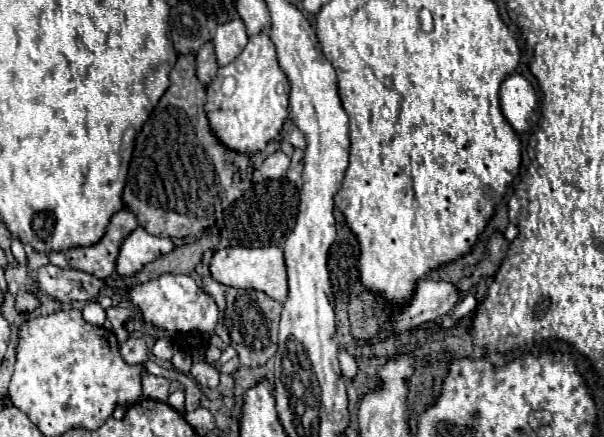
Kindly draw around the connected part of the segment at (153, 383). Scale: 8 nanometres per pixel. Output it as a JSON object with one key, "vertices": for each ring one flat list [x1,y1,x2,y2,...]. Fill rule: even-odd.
{"vertices":[[142,364,144,372,142,372,142,390,144,396,160,400,160,402,168,402,168,386,170,382,164,376,152,376,146,372,146,364]]}

